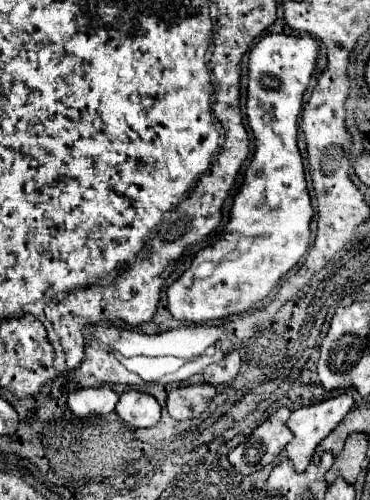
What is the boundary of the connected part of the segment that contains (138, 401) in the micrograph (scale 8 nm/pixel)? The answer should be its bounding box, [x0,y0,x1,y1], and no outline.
[116,391,160,427]

